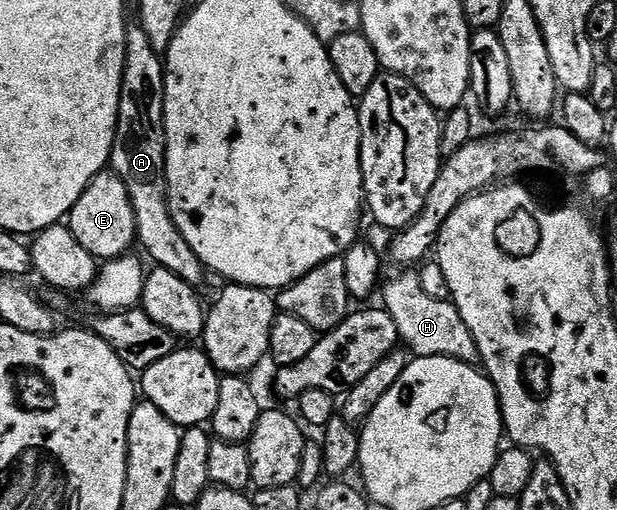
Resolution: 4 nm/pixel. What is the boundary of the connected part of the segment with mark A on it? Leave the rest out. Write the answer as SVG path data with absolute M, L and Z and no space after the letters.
M143 26L129 27L126 38L126 62L122 90L118 102L116 137L112 147L111 171L126 186L134 206L136 239L139 247L148 251L155 267L178 274L182 282L194 289L204 283L204 263L194 254L190 242L182 238L168 209L168 179L166 178L166 130L164 129L164 66L161 53L154 50Z

